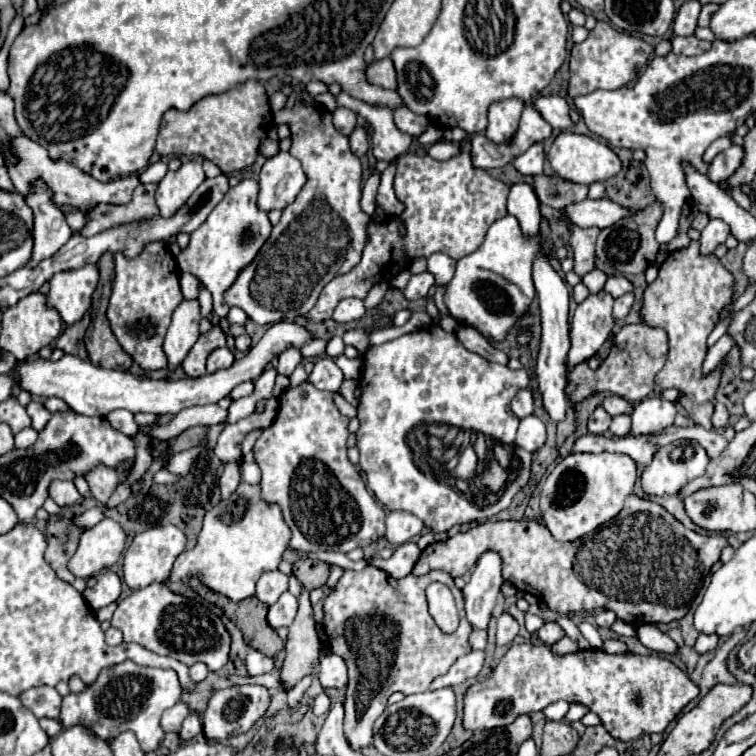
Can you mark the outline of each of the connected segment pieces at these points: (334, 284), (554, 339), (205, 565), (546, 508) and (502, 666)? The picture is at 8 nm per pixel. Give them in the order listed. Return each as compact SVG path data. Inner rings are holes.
M408 152L400 156L396 164L394 192L404 204L404 212L400 216L386 216L384 220L370 220L366 228L368 242L362 250L360 262L350 272L330 280L320 292L316 306L304 314L304 318L312 322L330 320L340 300L350 296L364 300L376 282L390 280L390 276L394 278L404 268L410 268L410 262L416 258L428 258L434 252L444 252L450 258L460 260L472 254L482 244L490 224L508 214L506 198L510 186L494 180L486 170L474 168L468 152L462 152L448 162ZM400 224L406 228L404 236L400 236Z
M538 256L538 260L534 262L534 286L538 292L538 300L540 300L540 322L542 322L542 338L540 338L540 352L538 352L538 360L536 360L536 378L538 378L538 388L542 392L542 402L544 402L544 410L550 414L550 418L554 422L562 422L566 408L568 408L568 400L564 394L564 386L566 386L566 354L568 354L568 346L570 346L570 338L568 338L568 286L566 282L552 270L548 256Z
M240 482L238 490L228 500L222 500L206 512L196 548L184 550L176 558L170 580L176 582L194 576L212 592L240 602L254 596L254 586L264 572L278 568L288 542L290 530L280 508L260 498L260 486Z
M600 452L600 454L570 454L566 456L548 476L544 482L544 488L540 492L540 510L542 510L542 522L552 532L556 540L572 542L578 540L604 522L612 520L624 506L626 496L632 494L636 482L636 462L626 454L614 454L614 452Z
M512 644L488 680L474 684L466 692L464 728L490 730L508 726L522 714L532 714L552 702L566 700L570 704L586 704L600 716L616 740L628 742L642 734L662 734L698 692L700 688L686 672L658 656L616 656L602 650L578 650L558 656L546 644ZM634 698L640 702L634 704Z

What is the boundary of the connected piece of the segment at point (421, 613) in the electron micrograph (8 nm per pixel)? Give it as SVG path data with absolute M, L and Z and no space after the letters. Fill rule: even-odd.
M366 566L358 572L344 570L334 590L324 598L324 630L328 636L330 650L334 654L340 654L340 658L348 666L348 690L346 690L346 700L344 700L344 734L350 746L356 750L372 744L372 726L376 718L384 712L390 694L398 690L408 692L408 694L424 692L434 678L446 674L460 656L472 650L468 642L472 626L464 614L462 592L454 586L452 576L446 574L444 570L432 570L424 576L410 574L400 580L384 574L384 570L374 568L374 566ZM430 582L444 582L456 598L456 606L460 612L460 626L454 634L442 634L426 610L424 590Z

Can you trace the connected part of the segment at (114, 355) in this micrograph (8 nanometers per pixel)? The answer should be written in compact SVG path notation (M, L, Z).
M104 254L104 258L100 258L98 262L98 268L100 268L100 282L94 290L92 308L90 308L92 324L84 336L88 358L96 366L130 370L132 358L128 358L128 354L120 350L120 344L116 342L116 338L112 338L112 330L106 320L106 306L108 306L108 298L114 282L114 256Z

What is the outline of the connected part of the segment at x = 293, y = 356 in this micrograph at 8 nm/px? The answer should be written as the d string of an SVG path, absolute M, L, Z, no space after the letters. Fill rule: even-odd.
M288 348L278 356L278 364L276 364L276 372L282 376L290 376L294 372L294 368L302 362L302 354L296 348Z

